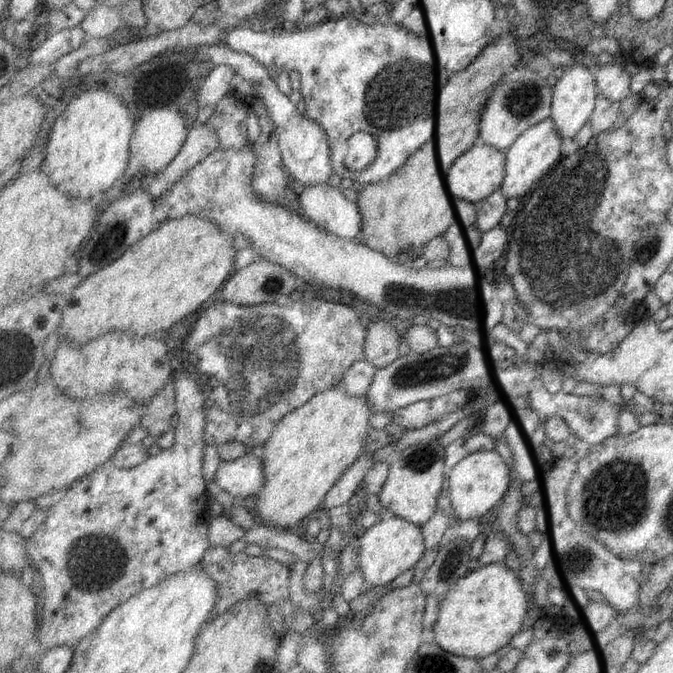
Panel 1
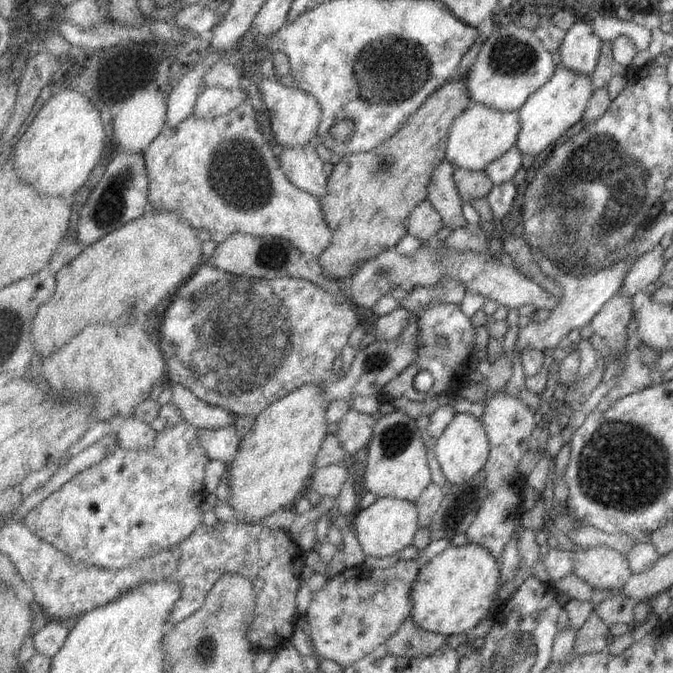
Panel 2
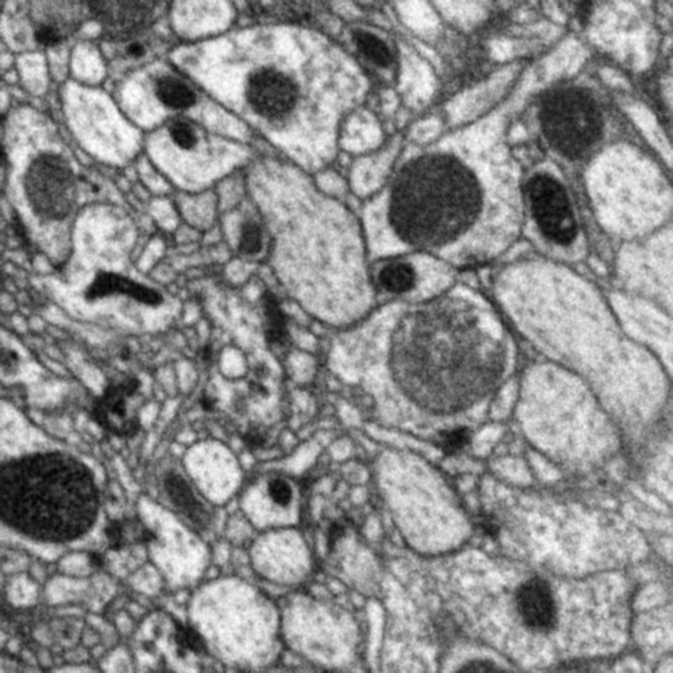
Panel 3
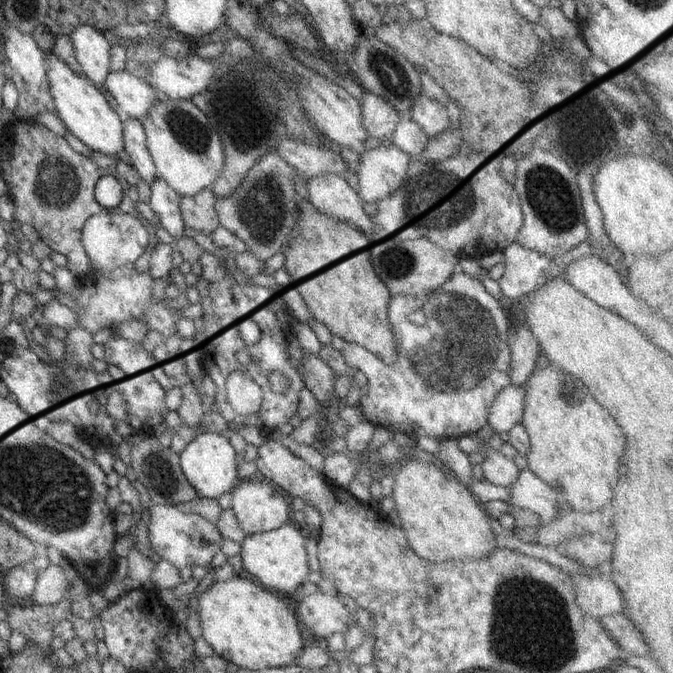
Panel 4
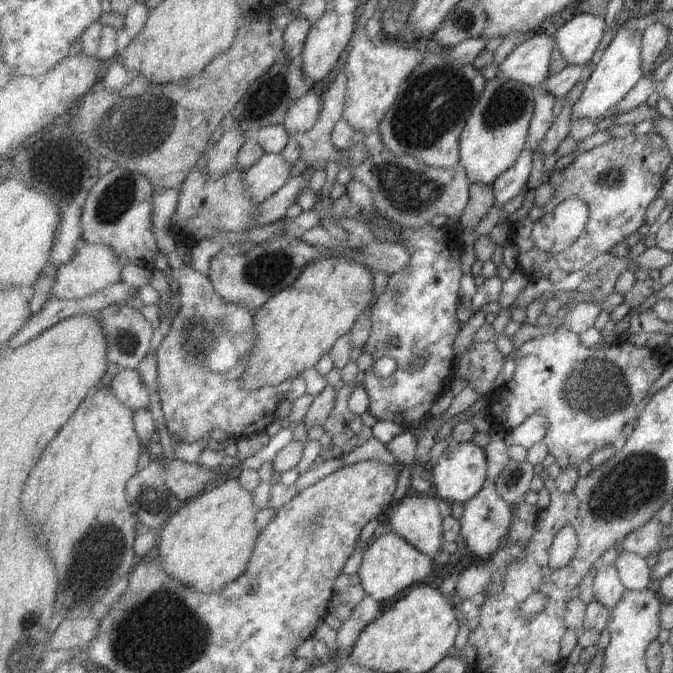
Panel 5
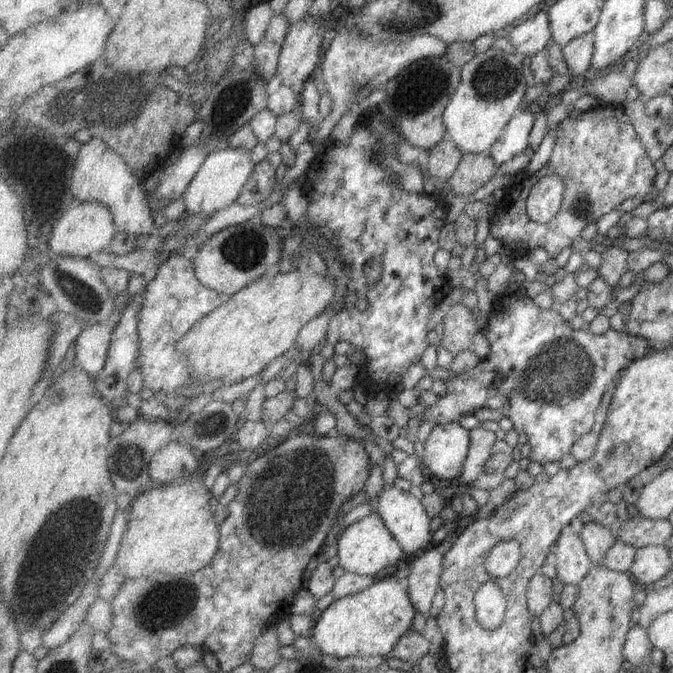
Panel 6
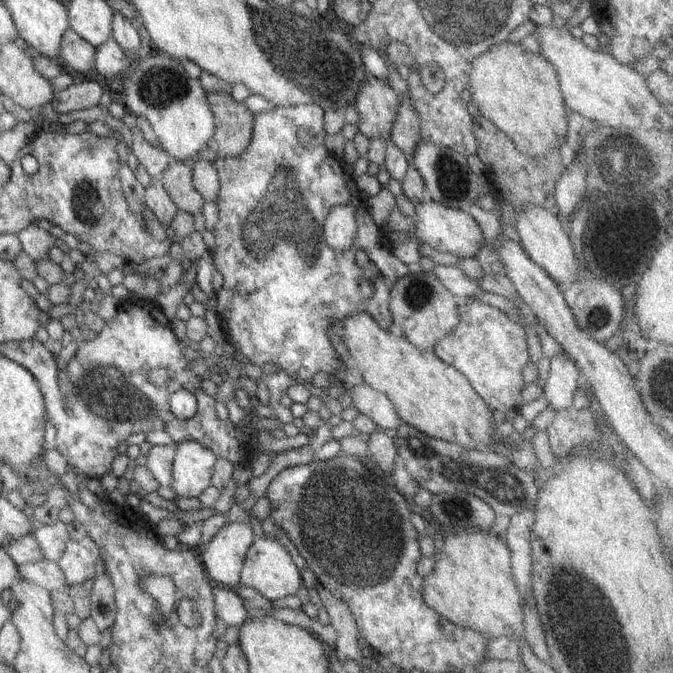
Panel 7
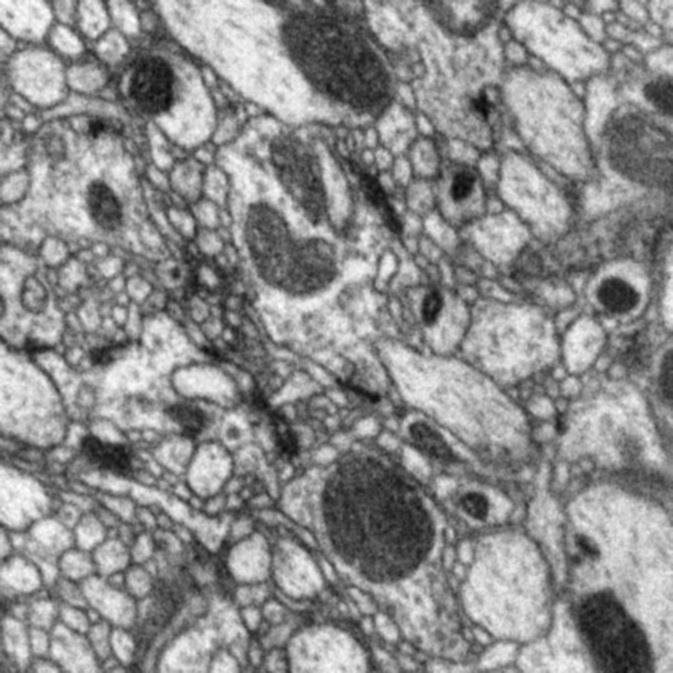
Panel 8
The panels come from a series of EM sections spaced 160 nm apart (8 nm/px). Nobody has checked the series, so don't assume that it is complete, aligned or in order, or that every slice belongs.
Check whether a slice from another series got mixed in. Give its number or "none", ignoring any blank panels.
none

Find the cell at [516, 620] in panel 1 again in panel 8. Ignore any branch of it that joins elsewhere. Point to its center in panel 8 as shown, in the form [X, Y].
[321, 658]

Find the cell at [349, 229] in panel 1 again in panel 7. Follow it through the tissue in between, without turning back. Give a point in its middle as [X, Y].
[447, 230]

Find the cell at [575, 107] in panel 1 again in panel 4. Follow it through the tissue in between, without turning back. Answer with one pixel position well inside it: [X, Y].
[91, 49]

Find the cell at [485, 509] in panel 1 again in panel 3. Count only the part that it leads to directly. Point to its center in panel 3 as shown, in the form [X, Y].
[211, 466]

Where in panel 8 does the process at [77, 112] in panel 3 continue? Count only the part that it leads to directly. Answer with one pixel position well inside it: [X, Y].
[20, 10]

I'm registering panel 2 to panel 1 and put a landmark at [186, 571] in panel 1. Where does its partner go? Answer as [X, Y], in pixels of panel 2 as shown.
[183, 547]

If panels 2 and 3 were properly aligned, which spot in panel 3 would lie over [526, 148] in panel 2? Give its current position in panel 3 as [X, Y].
[143, 176]

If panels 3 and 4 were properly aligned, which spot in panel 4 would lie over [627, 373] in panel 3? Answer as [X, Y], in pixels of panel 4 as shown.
[624, 369]

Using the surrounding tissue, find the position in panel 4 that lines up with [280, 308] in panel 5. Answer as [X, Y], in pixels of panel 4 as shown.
[387, 300]

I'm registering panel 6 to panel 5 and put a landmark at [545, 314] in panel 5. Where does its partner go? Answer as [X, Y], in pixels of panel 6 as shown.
[529, 296]

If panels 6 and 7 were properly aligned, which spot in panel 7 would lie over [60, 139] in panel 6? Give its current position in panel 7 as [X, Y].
[596, 182]

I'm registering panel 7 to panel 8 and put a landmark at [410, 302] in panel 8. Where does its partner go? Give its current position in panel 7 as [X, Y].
[402, 309]

